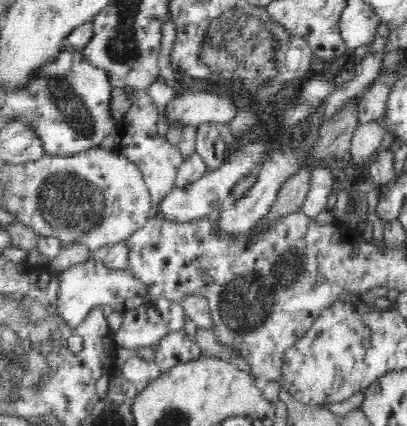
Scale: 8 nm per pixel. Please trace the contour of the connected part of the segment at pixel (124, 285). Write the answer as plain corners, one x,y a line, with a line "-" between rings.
98,257
77,264
56,275
57,311
65,323
73,330
88,316
89,311
97,305
110,305
114,311
123,314
125,311
139,307
149,299
145,286
135,280
129,270
117,270
105,267

